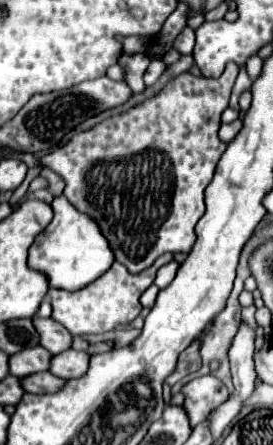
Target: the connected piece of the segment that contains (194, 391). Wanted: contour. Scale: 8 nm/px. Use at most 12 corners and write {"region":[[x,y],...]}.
{"region":[[213,375],[183,385],[191,429],[229,397]]}

